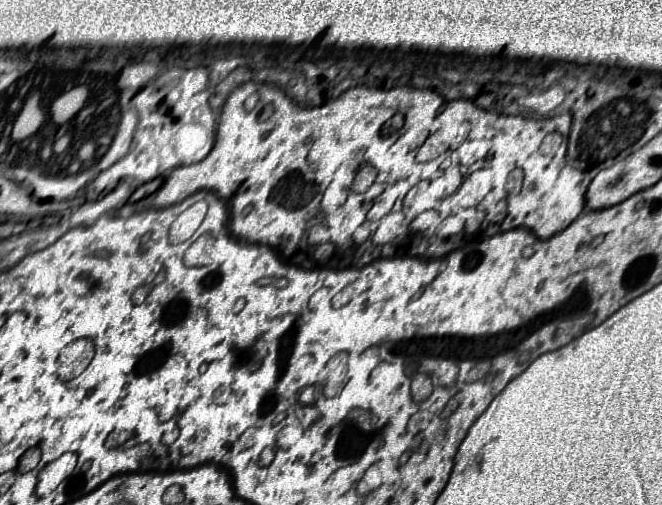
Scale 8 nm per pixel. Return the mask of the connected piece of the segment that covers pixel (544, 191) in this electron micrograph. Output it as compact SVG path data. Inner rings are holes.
M555 115L539 121L529 119L527 129L535 129L535 151L533 151L535 155L529 157L531 159L529 171L525 171L525 175L521 178L523 189L531 181L537 181L537 191L535 191L535 199L513 201L513 229L527 227L539 239L549 239L555 233L569 227L585 207L585 193L591 183L591 177L567 165L565 153L567 153L567 135L571 129L569 121L571 121L569 115Z

